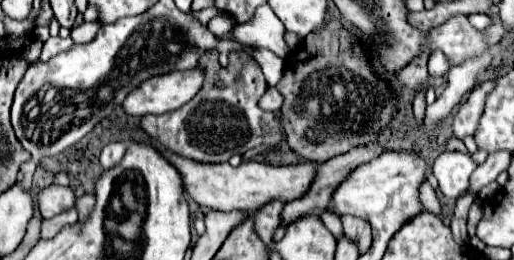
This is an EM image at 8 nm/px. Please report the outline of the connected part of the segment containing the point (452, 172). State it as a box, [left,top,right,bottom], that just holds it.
[433,151,477,199]

